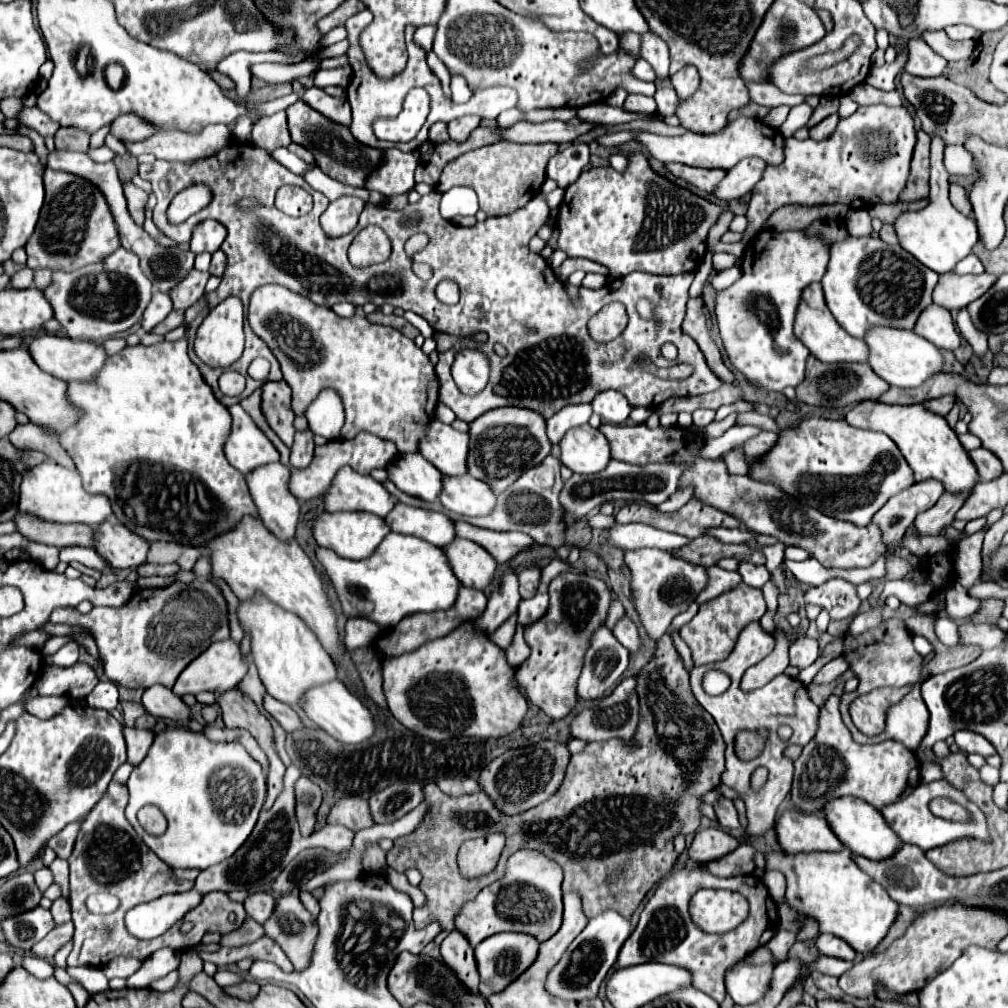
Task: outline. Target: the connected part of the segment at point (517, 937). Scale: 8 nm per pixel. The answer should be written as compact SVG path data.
M516 932L494 934L492 938L486 938L484 942L480 942L474 950L478 972L480 972L480 994L484 994L484 998L488 998L496 992L502 992L508 984L512 984L536 960L538 946L540 946L540 942L534 936L516 934Z

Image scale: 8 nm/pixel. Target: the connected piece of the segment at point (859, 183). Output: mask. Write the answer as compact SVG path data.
M860 106L852 116L842 118L838 122L836 132L824 140L824 142L814 142L814 140L796 140L796 138L786 138L784 144L784 154L786 160L778 166L768 166L764 178L760 184L756 184L756 190L752 190L750 206L748 206L748 230L744 242L748 242L748 236L756 234L762 230L764 222L768 216L784 206L784 204L834 204L842 202L848 204L850 208L870 208L878 202L892 204L896 202L900 190L904 188L904 182L910 172L910 158L912 150L916 144L916 130L914 130L914 120L906 108L888 108L888 106Z

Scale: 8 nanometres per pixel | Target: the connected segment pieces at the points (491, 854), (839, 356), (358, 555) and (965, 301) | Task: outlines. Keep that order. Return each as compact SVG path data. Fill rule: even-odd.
M490 834L484 838L476 838L472 842L464 842L458 854L458 866L462 874L468 878L476 878L492 872L502 848L504 848L502 834Z
M814 282L812 286L808 286L804 290L804 300L800 302L800 314L796 314L794 330L796 330L796 336L800 338L800 342L820 362L828 362L828 364L832 364L832 362L858 362L858 364L868 362L868 346L864 344L864 340L852 338L846 330L840 328L840 324L836 322L836 318L832 316L832 312L826 306L820 282Z
M324 512L314 524L314 538L316 538L318 546L330 548L338 556L350 558L350 560L370 558L374 554L374 550L378 548L378 544L390 532L392 532L392 528L386 524L384 518L376 518L374 514L356 514L356 512L336 512L336 514Z
M952 272L942 274L932 294L934 302L946 310L962 310L982 294L986 294L998 280L998 274L982 272L976 276L956 276Z

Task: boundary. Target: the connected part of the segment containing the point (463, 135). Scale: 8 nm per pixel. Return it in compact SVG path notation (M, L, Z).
M462 116L462 118L456 118L448 124L448 134L450 134L450 140L456 140L456 142L464 142L468 138L468 134L472 130L476 130L480 126L480 118L478 116Z

